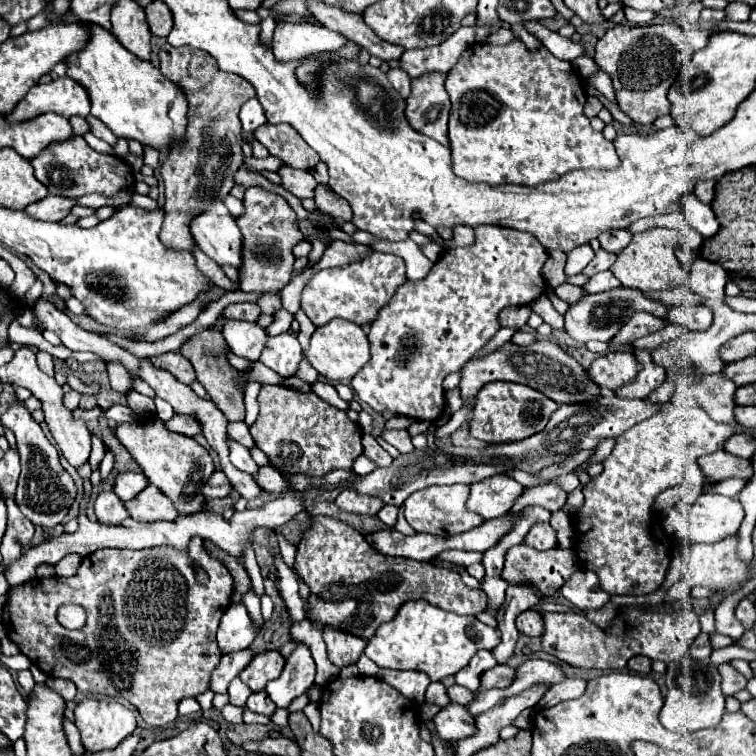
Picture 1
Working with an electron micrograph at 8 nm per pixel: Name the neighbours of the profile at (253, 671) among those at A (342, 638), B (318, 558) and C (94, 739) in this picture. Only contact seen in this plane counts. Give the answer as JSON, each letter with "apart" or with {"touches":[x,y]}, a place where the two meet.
{"A":"apart","B":"apart","C":"apart"}

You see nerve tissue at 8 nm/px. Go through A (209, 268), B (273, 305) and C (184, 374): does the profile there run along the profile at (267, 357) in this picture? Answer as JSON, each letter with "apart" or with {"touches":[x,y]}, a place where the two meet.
{"A":"apart","B":"apart","C":"apart"}

